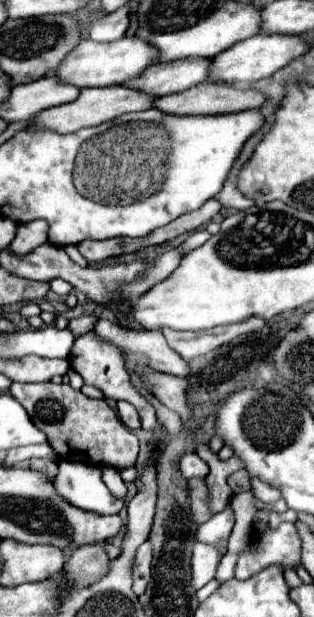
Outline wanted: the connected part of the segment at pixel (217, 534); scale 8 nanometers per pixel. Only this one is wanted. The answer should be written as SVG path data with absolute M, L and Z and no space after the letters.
M226 507L222 513L216 513L208 523L198 527L196 541L214 545L224 555L228 551L228 537L232 527L234 527L234 513L232 513L232 507Z

